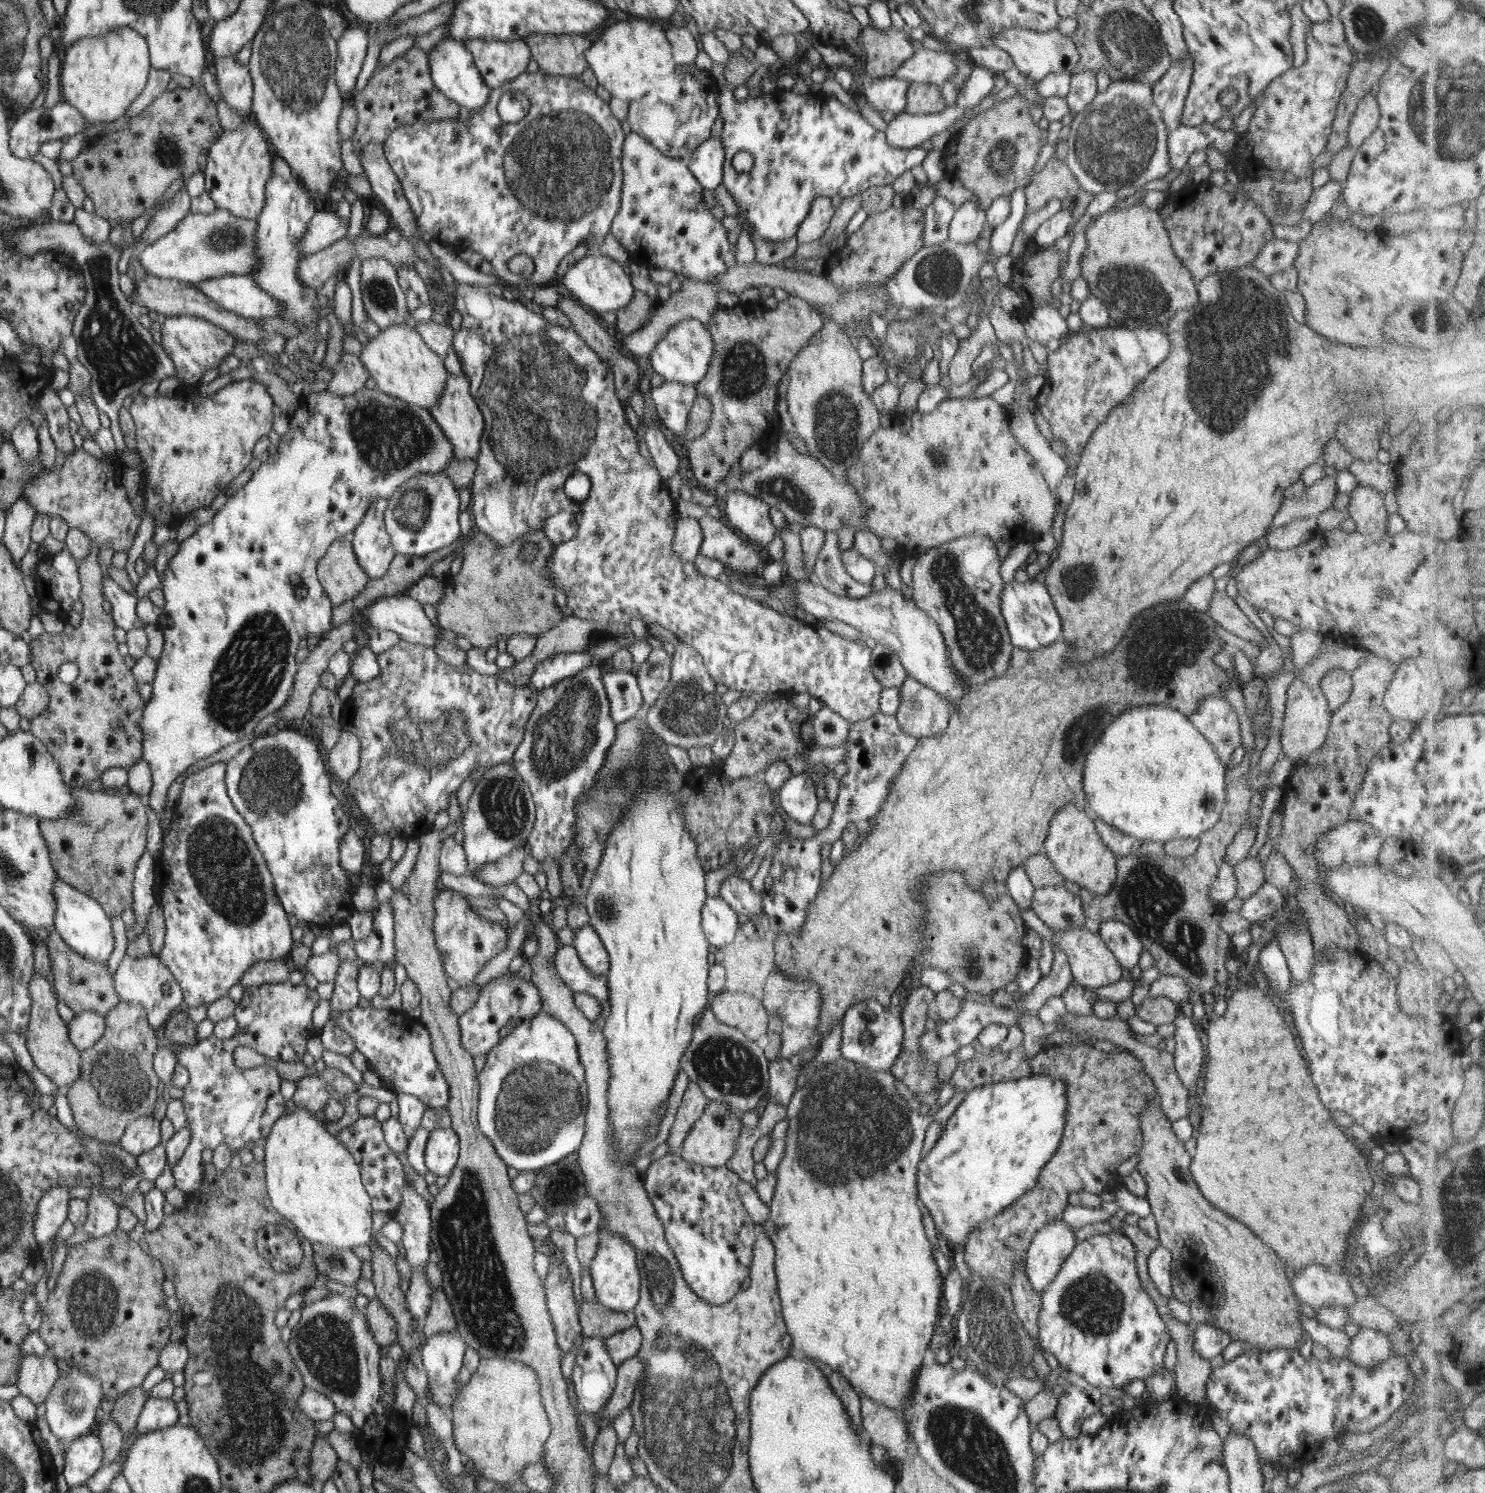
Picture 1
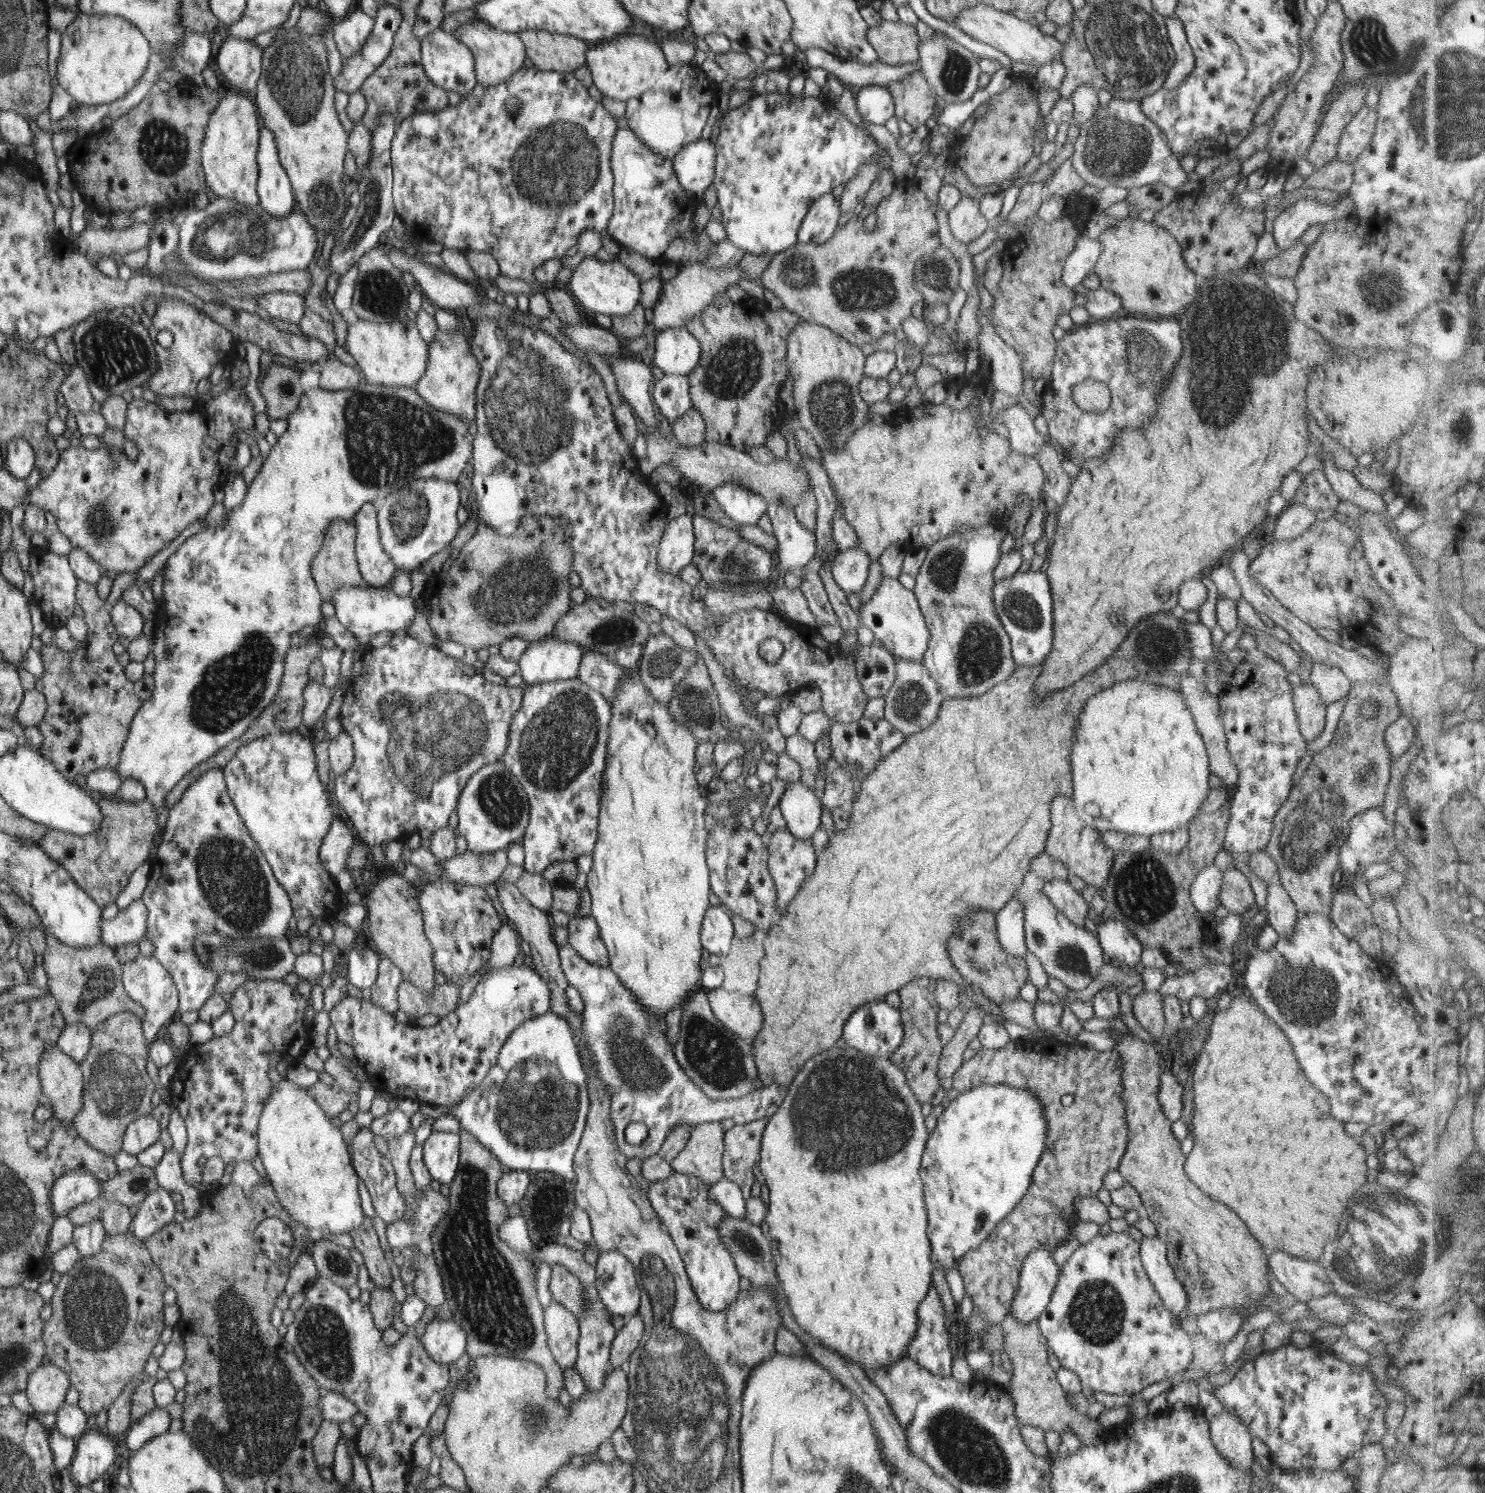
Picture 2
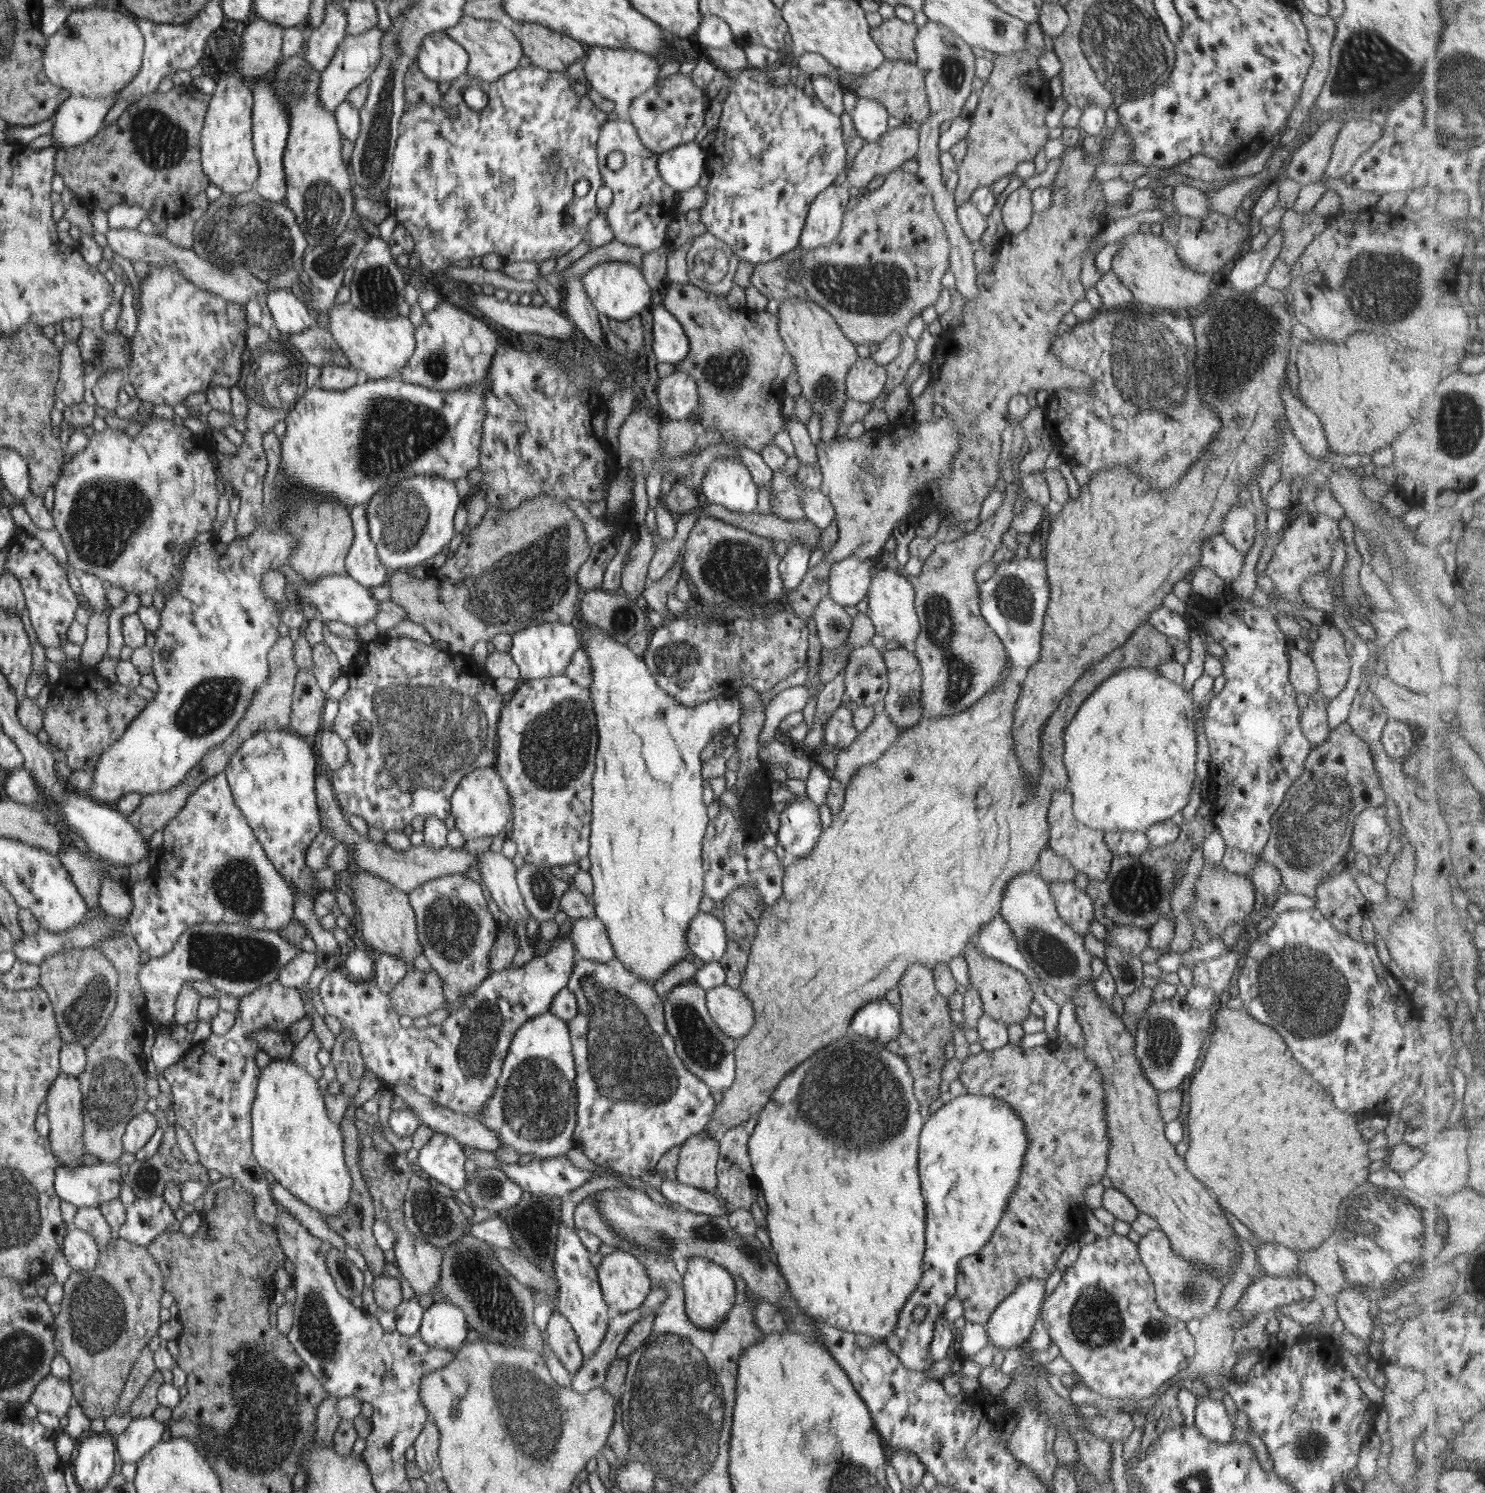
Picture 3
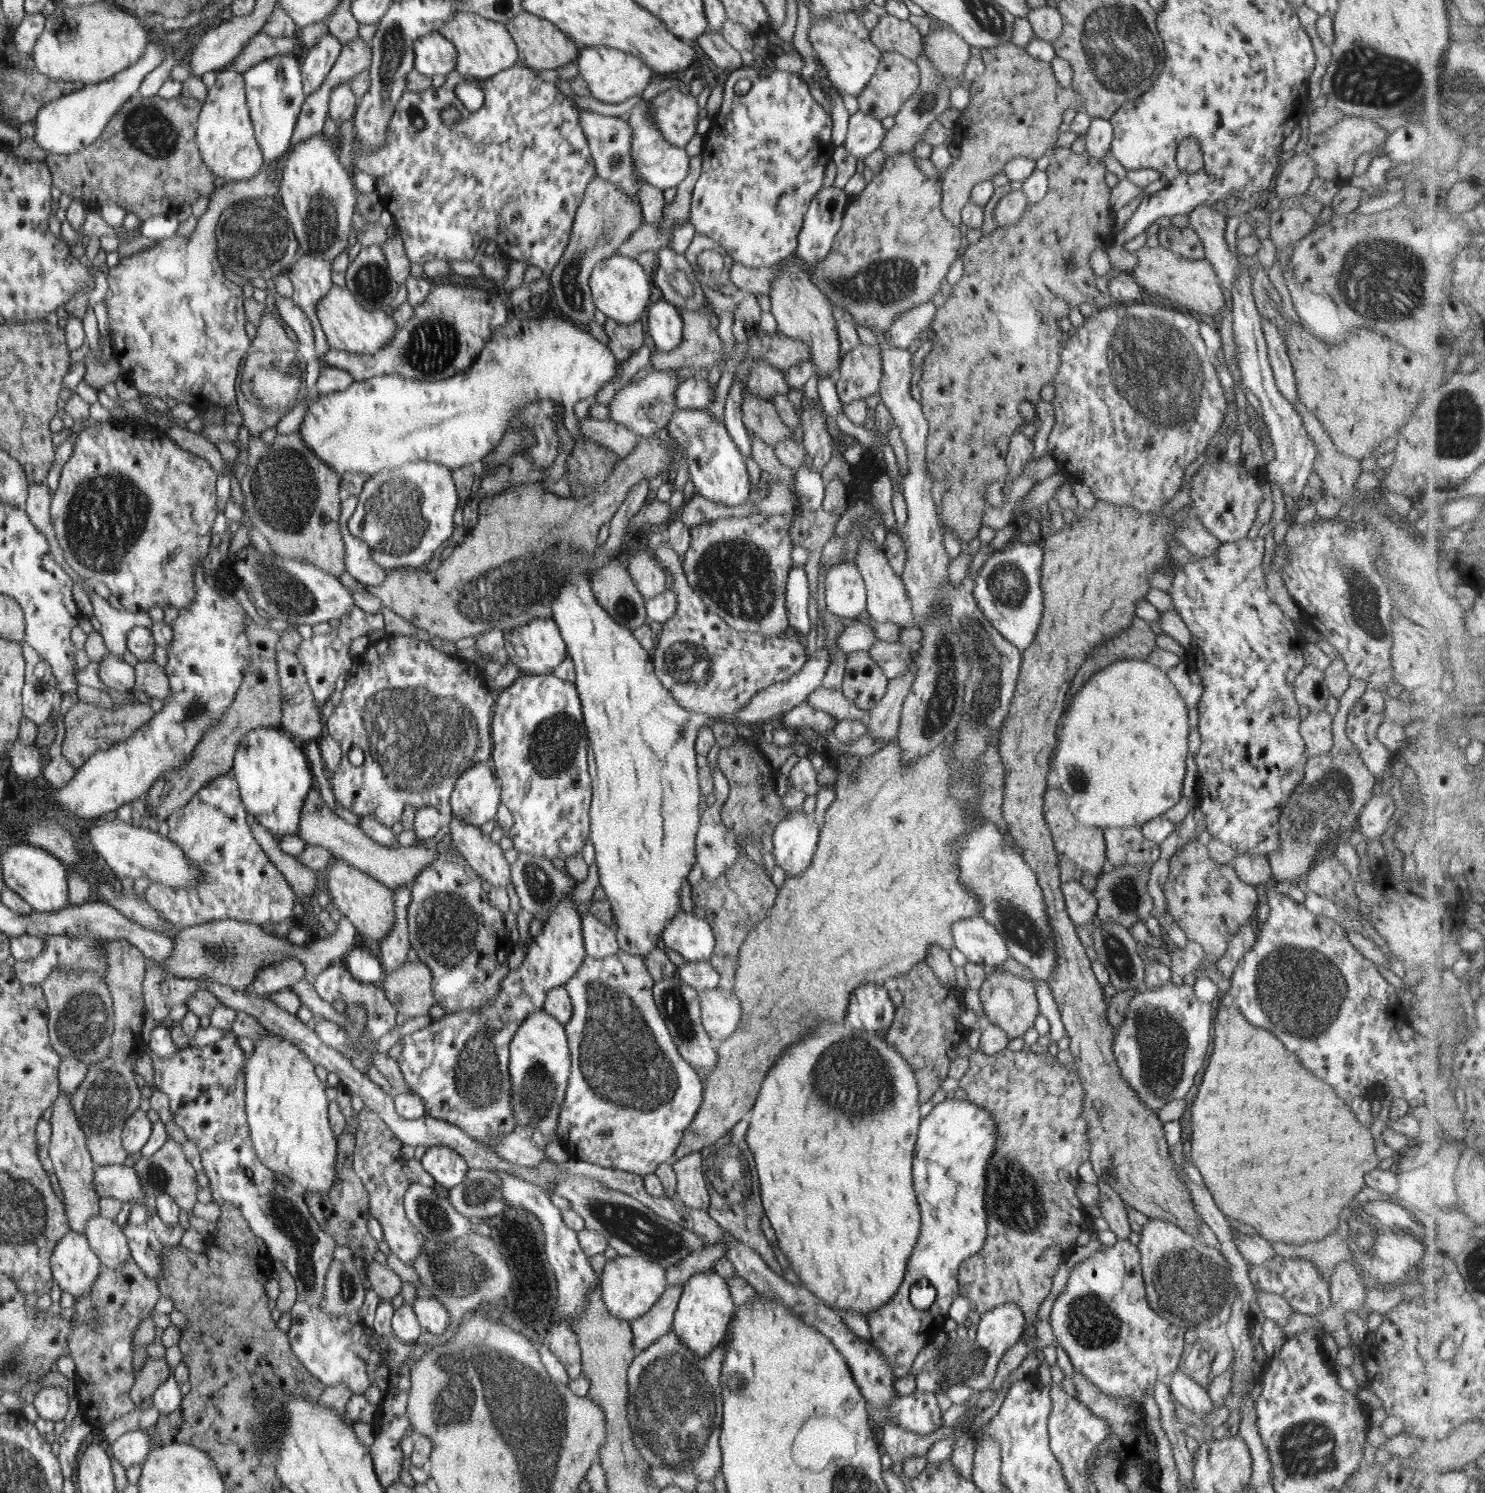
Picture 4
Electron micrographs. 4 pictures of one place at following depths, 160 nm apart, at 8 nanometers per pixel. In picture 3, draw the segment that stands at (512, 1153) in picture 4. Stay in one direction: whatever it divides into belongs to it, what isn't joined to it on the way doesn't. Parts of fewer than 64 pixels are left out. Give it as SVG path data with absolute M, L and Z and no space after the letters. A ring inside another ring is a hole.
M398 1082L392 1090L397 1096L402 1098L404 1104L408 1104L408 1108L411 1108L418 1116L421 1124L428 1126L434 1133L451 1135L452 1138L458 1140L463 1146L469 1146L470 1148L477 1148L478 1150L488 1152L495 1152L498 1148L503 1146L503 1144L501 1144L502 1141L498 1139L498 1133L488 1129L488 1127L482 1125L480 1121L476 1121L476 1118L472 1118L468 1114L454 1112L453 1110L442 1107L427 1097L416 1093L412 1087L404 1084L404 1082Z

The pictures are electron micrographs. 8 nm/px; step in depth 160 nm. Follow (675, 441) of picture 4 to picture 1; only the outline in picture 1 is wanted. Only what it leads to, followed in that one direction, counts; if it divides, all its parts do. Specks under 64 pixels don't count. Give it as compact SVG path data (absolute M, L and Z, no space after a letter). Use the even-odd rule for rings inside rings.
M730 491L725 514L732 527L767 548L777 532L770 518L769 507L763 500L744 491Z

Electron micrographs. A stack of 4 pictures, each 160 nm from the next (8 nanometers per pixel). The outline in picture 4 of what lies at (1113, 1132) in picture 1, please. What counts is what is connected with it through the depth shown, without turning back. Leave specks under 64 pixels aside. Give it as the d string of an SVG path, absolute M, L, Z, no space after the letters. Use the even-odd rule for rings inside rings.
M1028 1047L1020 1051L1010 1051L1005 1049L993 1055L982 1055L980 1050L972 1052L969 1057L970 1068L960 1080L960 1087L968 1095L968 1100L980 1108L984 1107L986 1112L992 1114L994 1122L996 1122L996 1146L989 1165L987 1166L987 1180L988 1184L984 1190L984 1198L986 1198L986 1212L987 1218L987 1237L983 1244L982 1250L977 1252L974 1256L967 1258L962 1262L958 1271L959 1294L965 1296L969 1300L969 1306L972 1310L982 1315L988 1310L1006 1303L1016 1303L1020 1305L1023 1315L1025 1316L1025 1328L1028 1328L1033 1322L1036 1322L1037 1312L1040 1304L1044 1302L1044 1298L1050 1294L1052 1288L1052 1277L1058 1270L1058 1265L1062 1263L1067 1256L1074 1250L1076 1245L1076 1238L1078 1234L1086 1228L1087 1223L1085 1216L1086 1209L1079 1202L1077 1198L1076 1189L1081 1179L1078 1176L1078 1168L1090 1158L1091 1145L1088 1142L1088 1124L1084 1122L1084 1115L1082 1112L1082 1099L1084 1099L1084 1090L1076 1072L1074 1063L1068 1063L1067 1066L1060 1065L1058 1058L1048 1053L1035 1053L1030 1051Z

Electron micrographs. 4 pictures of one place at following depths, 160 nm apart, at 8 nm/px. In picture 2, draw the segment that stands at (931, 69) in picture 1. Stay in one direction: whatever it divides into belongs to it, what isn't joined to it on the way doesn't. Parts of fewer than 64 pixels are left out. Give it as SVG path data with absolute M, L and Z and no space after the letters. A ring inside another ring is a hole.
M818 47L807 48L804 54L807 64L811 68L823 68L828 74L835 76L842 84L850 84L855 90L864 85L888 86L921 68L919 62L906 65L890 65L881 63L879 60L875 63L866 64L844 61Z

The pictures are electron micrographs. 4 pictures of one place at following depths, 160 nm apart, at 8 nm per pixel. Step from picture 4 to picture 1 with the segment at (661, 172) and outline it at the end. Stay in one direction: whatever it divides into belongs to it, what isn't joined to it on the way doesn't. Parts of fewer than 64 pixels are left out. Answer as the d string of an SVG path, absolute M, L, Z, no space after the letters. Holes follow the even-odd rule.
M707 139L686 158L690 174L703 189L715 189L722 183L724 146L720 139Z

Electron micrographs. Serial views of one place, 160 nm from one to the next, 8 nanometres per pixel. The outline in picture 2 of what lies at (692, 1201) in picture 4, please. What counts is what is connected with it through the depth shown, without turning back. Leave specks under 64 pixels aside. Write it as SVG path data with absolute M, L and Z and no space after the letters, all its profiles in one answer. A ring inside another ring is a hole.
M720 1121L706 1122L691 1130L684 1148L669 1162L677 1173L692 1175L713 1185L724 1178L724 1130Z

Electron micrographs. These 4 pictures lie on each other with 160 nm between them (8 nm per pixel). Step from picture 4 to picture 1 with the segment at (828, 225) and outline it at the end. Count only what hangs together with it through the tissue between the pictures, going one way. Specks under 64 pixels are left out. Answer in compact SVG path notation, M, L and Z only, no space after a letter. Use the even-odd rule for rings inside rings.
M816 197L812 201L809 213L798 227L797 243L810 243L826 234L831 218L835 213L830 197Z

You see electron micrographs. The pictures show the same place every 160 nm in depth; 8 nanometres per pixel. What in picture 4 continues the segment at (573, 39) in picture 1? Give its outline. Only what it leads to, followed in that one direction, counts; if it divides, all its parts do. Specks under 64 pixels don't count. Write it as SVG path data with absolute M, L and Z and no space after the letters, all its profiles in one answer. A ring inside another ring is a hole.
M523 10L505 22L505 26L512 38L515 39L523 65L535 70L555 70L572 62L578 54L576 43L568 35L565 35L555 23L546 18L540 18Z

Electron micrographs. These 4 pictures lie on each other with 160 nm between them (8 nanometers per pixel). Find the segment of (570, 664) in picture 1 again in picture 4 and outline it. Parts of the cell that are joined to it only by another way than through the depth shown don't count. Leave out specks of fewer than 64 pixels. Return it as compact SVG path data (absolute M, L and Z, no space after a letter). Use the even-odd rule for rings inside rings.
M536 618L523 626L503 632L509 661L516 665L520 672L528 675L553 674L556 667L566 659L567 644L562 632L551 618Z

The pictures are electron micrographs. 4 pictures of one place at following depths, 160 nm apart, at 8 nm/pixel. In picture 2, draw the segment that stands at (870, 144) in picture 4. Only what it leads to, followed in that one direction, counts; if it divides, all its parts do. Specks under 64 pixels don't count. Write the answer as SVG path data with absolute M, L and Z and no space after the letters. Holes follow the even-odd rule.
M864 85L856 90L855 105L862 120L883 125L895 116L895 102L885 85Z

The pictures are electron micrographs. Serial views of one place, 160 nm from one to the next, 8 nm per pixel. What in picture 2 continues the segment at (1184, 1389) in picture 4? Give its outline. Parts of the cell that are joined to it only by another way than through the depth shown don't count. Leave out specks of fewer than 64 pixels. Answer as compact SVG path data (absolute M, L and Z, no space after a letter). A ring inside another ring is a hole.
M1223 1410L1209 1420L1209 1431L1216 1450L1236 1470L1251 1470L1256 1464L1252 1453L1253 1435L1249 1428L1233 1414Z

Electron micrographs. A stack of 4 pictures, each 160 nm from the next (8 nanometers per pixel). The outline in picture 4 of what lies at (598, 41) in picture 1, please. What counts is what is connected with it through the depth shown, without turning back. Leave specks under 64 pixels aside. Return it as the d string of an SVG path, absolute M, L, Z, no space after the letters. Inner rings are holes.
M602 45L581 49L577 65L592 97L608 104L621 104L636 94L642 94L646 86L655 80L653 70L638 57Z

